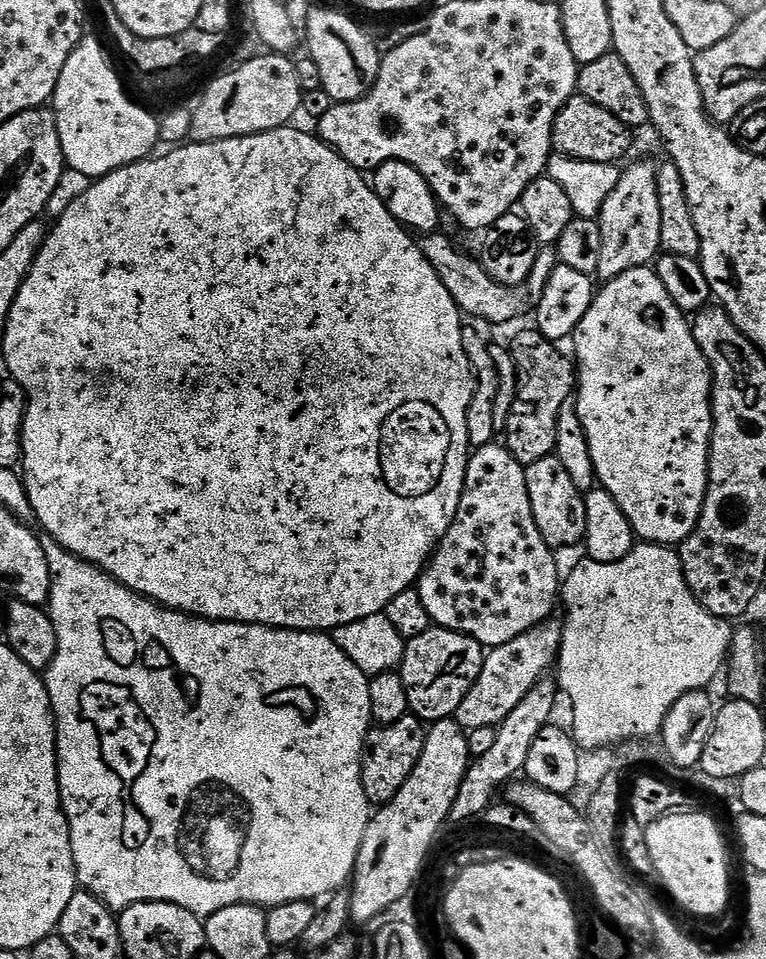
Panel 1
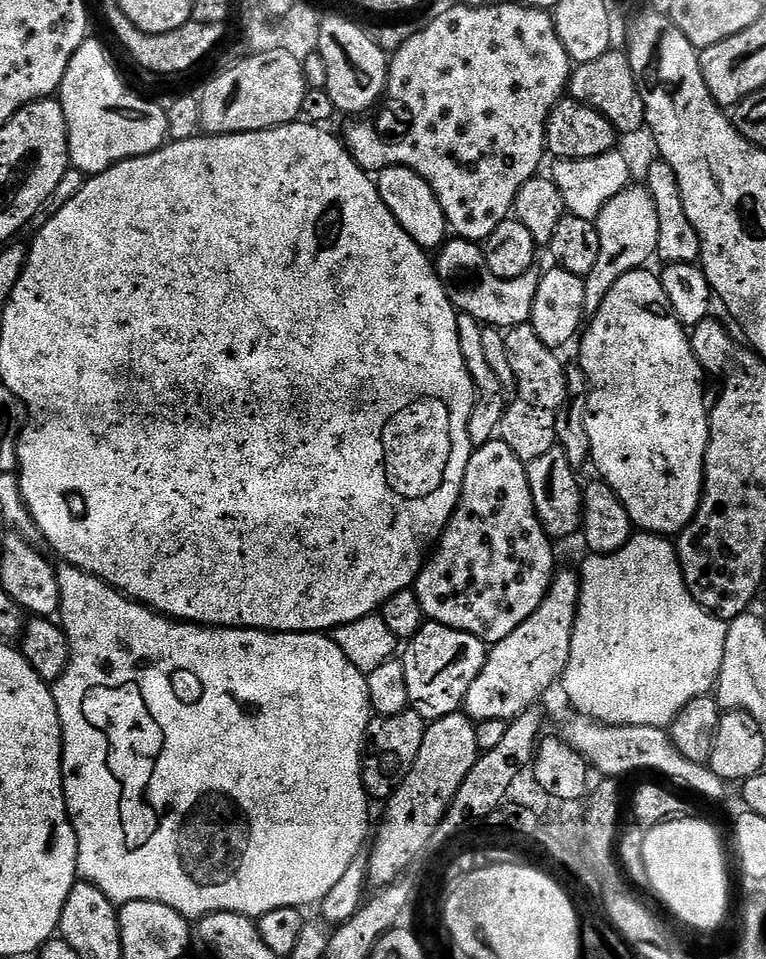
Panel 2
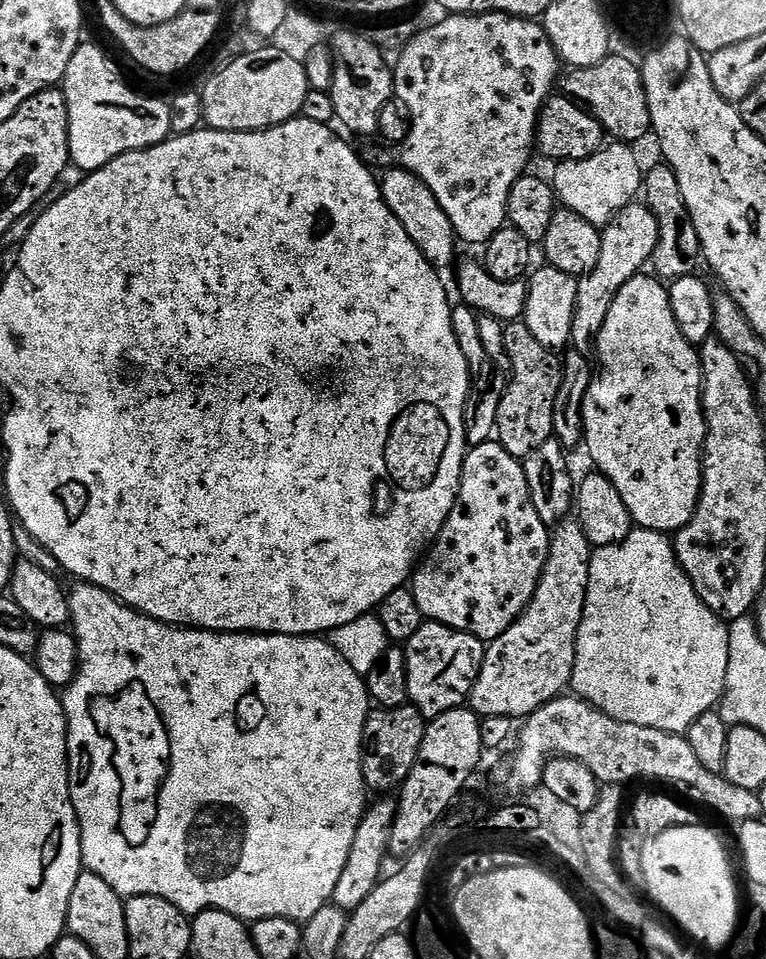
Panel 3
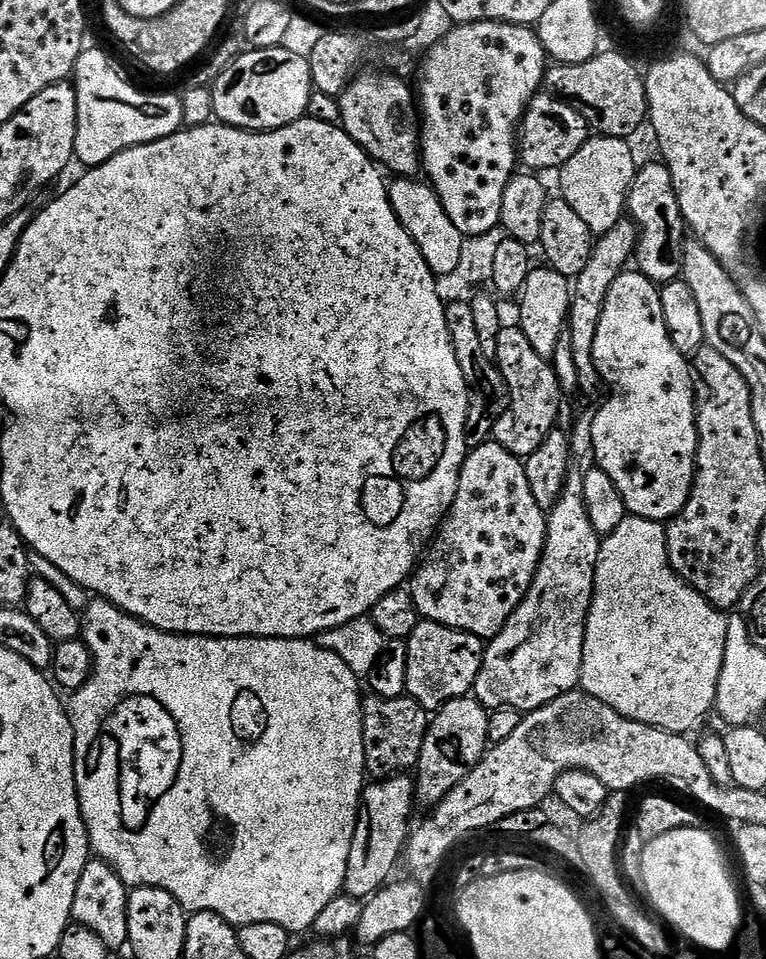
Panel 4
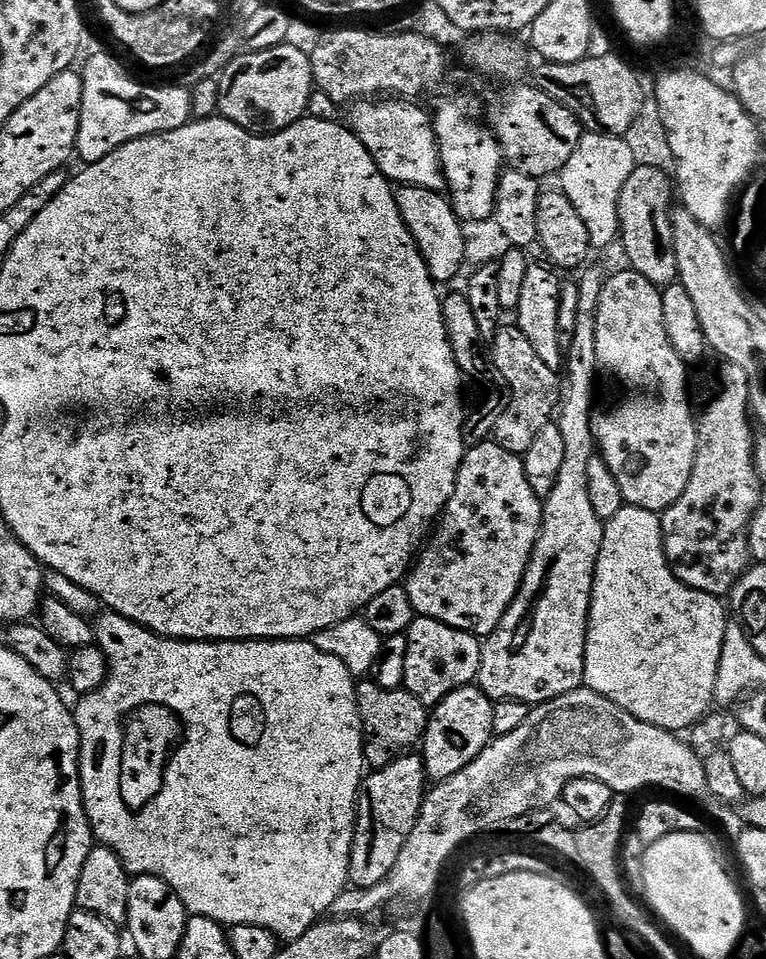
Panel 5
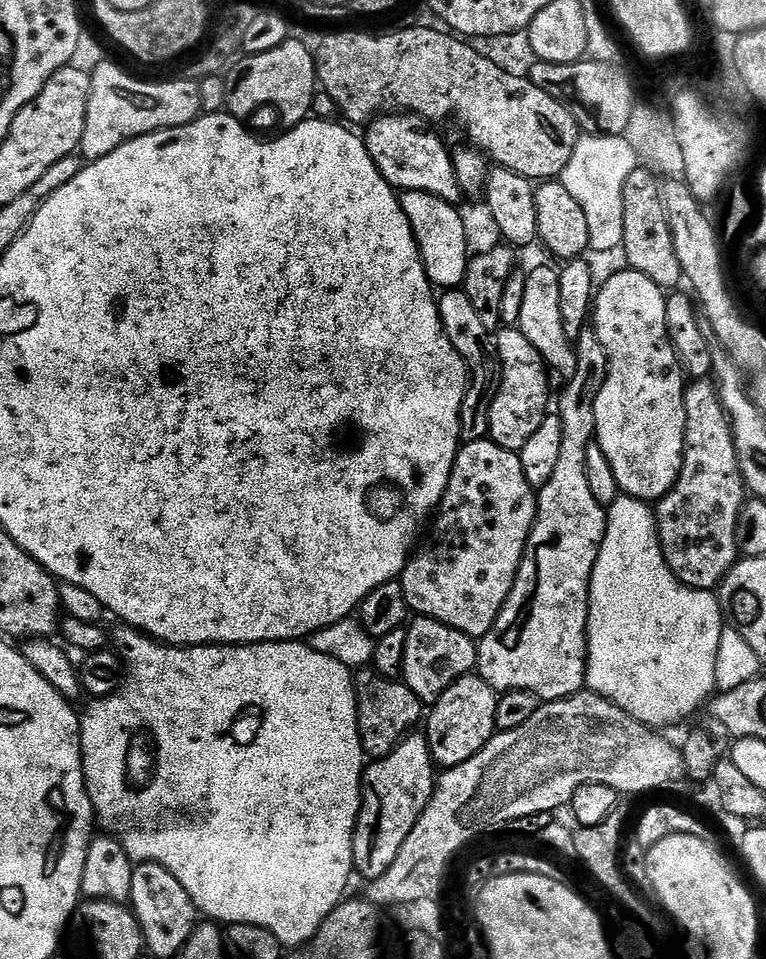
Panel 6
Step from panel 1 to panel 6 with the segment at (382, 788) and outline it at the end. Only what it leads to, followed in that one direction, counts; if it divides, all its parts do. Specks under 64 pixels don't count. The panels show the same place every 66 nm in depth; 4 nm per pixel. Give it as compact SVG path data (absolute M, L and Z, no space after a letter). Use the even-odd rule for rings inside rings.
M369 666L355 673L356 709L358 710L358 730L365 757L369 761L381 760L389 756L413 731L416 723L421 723L425 715L425 705L399 679L387 680Z

